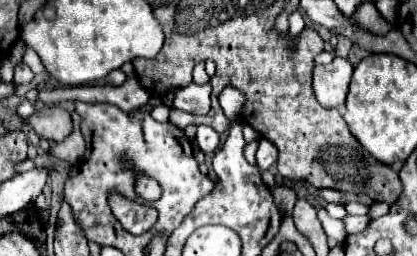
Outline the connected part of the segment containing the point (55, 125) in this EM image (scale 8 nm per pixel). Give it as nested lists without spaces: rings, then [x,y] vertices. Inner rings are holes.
[[[45,106],[45,108],[37,110],[25,122],[45,140],[63,142],[73,132],[71,114],[67,110],[63,110],[61,106],[57,106],[57,108],[55,106]],[[55,112],[57,112],[57,118],[55,118]]]

